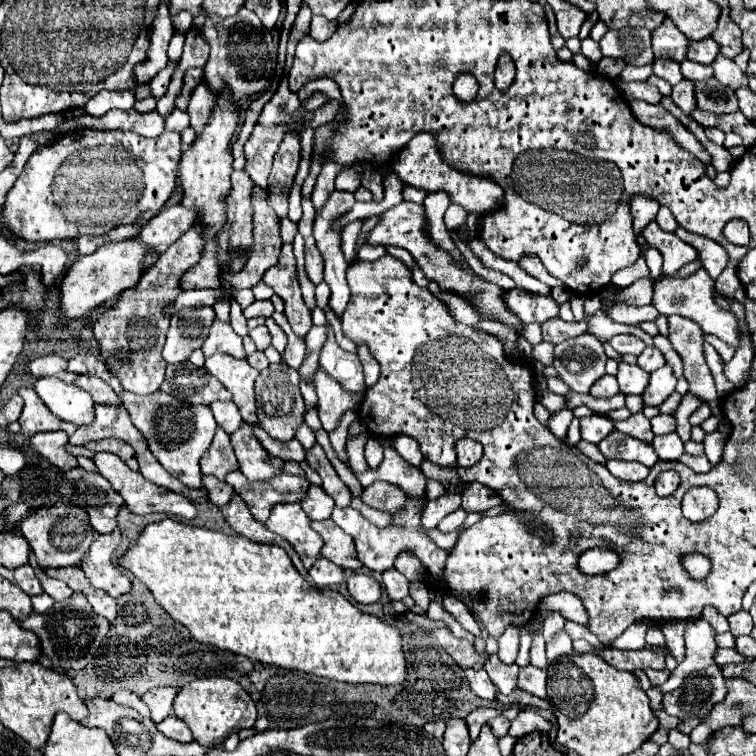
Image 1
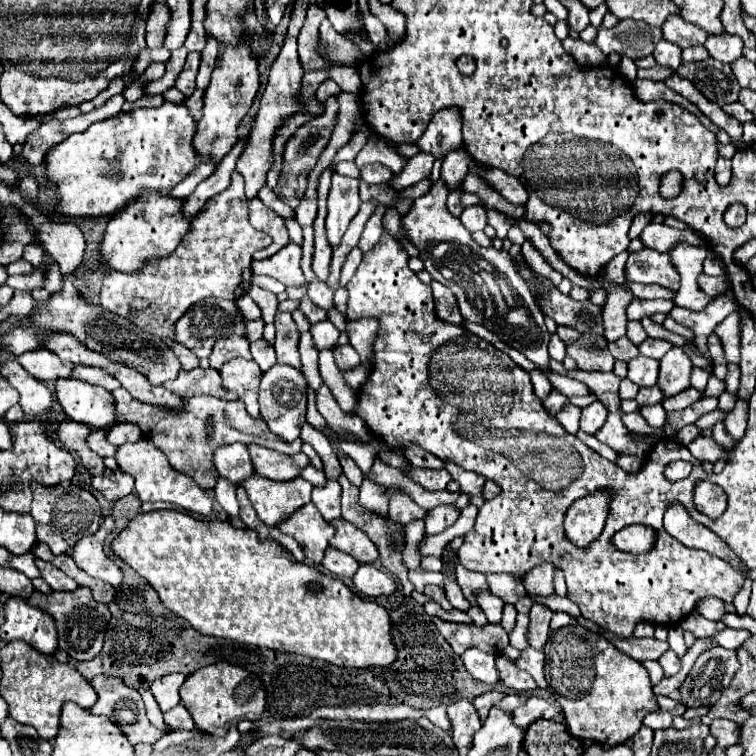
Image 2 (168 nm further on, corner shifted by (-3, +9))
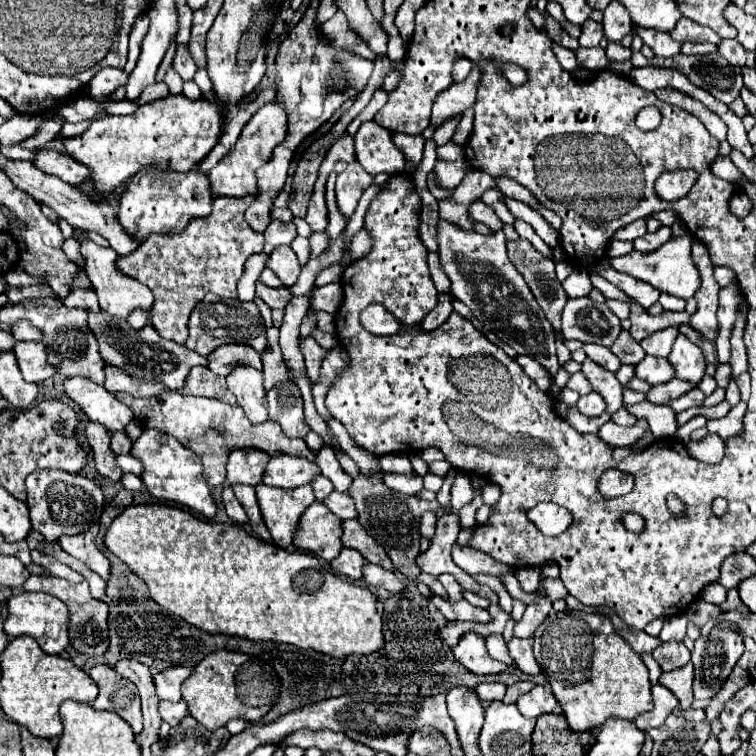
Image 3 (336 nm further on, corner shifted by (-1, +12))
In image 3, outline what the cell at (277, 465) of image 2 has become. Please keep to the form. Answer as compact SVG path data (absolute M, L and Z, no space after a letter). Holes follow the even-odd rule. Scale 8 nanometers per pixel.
M276 456L268 462L264 484L276 488L298 488L310 484L320 468L308 460L292 460L292 456Z

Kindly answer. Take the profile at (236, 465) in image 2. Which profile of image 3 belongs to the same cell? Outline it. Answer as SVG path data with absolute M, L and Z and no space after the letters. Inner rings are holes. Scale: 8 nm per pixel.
M232 450L228 456L228 466L226 466L226 484L234 486L234 484L250 484L250 486L258 486L262 482L266 464L268 464L270 456L266 452L260 450Z

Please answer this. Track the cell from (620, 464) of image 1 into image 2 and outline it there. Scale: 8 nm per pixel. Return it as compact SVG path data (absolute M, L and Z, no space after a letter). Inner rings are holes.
M618 455L616 465L618 465L620 469L624 469L626 473L636 473L636 471L642 469L644 459L640 459L640 457L632 457L632 455Z

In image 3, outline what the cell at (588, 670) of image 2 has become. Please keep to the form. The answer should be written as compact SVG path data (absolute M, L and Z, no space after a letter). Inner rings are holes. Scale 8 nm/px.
M570 610L558 614L554 622L550 622L548 616L534 632L534 656L542 668L542 674L548 678L552 692L558 698L564 716L574 732L586 732L596 726L602 726L604 720L608 720L610 716L634 720L638 714L652 710L648 668L642 662L642 658L636 652L632 652L630 644L616 634L610 618L604 614Z

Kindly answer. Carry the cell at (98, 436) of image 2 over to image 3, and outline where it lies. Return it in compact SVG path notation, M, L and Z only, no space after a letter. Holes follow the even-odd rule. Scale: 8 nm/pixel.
M116 432L116 434L112 434L112 442L110 442L110 446L112 446L112 450L114 450L116 454L130 452L132 444L134 444L134 442L132 442L124 432ZM126 448L128 448L128 450L126 450Z

